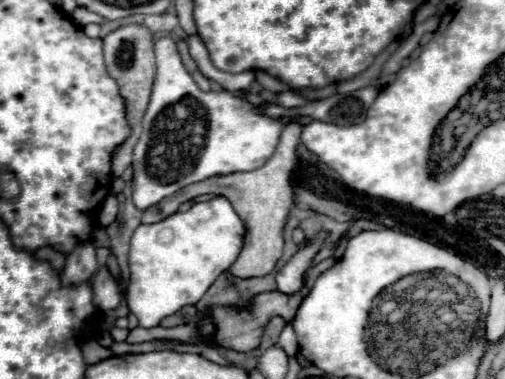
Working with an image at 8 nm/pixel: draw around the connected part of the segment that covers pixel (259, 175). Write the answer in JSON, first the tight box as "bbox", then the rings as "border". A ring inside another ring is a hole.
{"bbox":[142,122,302,278],"border":[[[290,122],[284,128],[272,158],[264,166],[260,166],[258,170],[236,172],[236,174],[228,174],[228,176],[214,176],[214,178],[208,178],[204,182],[196,182],[192,186],[186,186],[184,190],[178,190],[176,194],[164,198],[156,206],[150,206],[142,214],[142,222],[144,224],[156,224],[156,222],[168,218],[170,214],[174,214],[182,202],[188,202],[200,194],[220,194],[220,196],[230,200],[230,204],[234,206],[234,210],[238,212],[238,216],[242,218],[244,228],[246,228],[242,252],[240,252],[238,260],[232,264],[230,272],[234,276],[240,276],[240,278],[266,276],[268,272],[272,272],[278,258],[282,256],[282,248],[284,248],[282,230],[286,224],[286,216],[288,216],[290,208],[294,206],[290,174],[296,166],[296,146],[300,142],[300,130],[302,130],[302,126],[298,122]]]}

